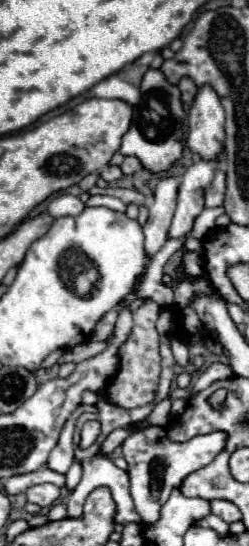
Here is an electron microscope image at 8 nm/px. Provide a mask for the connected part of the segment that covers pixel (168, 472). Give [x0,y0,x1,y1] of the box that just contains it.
[121,424,225,526]

